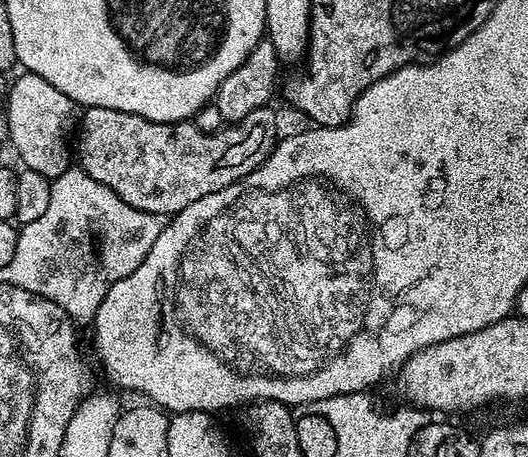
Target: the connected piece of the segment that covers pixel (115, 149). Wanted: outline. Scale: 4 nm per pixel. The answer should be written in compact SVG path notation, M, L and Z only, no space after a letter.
M270 104L263 105L260 109L249 111L249 115L245 115L245 119L228 124L226 127L217 129L213 133L202 134L201 139L195 145L195 154L191 157L191 133L193 134L193 125L190 120L186 121L170 121L169 123L157 123L145 119L141 115L133 115L129 111L117 111L109 107L87 107L82 110L81 120L77 125L77 137L79 133L79 153L77 149L77 161L81 168L86 171L93 179L97 179L97 183L101 183L105 187L109 187L120 197L125 203L129 203L129 207L137 207L146 213L157 213L160 215L174 215L180 213L185 207L189 207L189 203L193 200L193 195L202 195L205 193L214 193L216 189L224 189L233 183L242 181L245 175L249 175L255 168L260 165L265 158L275 150L277 142L280 140L279 121L275 118L275 113L271 110Z

